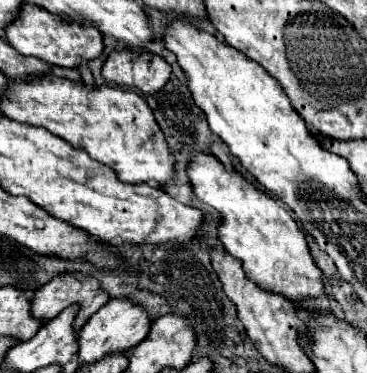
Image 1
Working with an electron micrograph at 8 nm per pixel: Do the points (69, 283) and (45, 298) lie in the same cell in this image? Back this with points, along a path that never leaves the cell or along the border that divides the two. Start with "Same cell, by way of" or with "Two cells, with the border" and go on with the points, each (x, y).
Same cell, by way of (48, 289)

